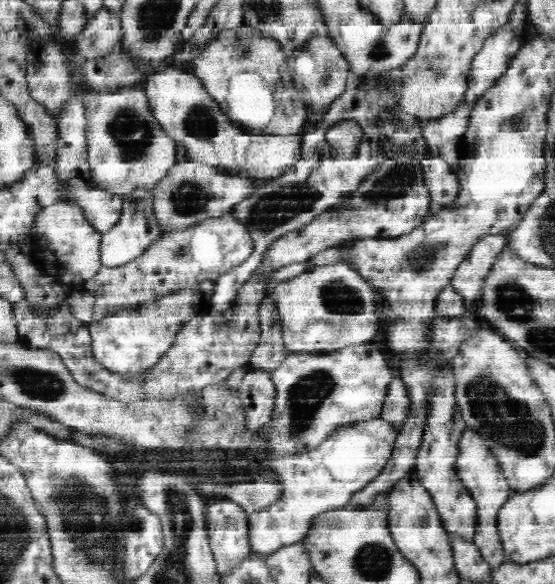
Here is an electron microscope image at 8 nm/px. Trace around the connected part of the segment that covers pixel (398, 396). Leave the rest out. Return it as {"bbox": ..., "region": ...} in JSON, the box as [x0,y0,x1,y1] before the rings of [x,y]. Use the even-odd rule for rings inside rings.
{"bbox":[380,377,412,435],"region":[[[401,377],[394,378],[388,386],[380,418],[392,424],[398,435],[404,431],[404,424],[409,420],[412,402],[407,383]]]}

